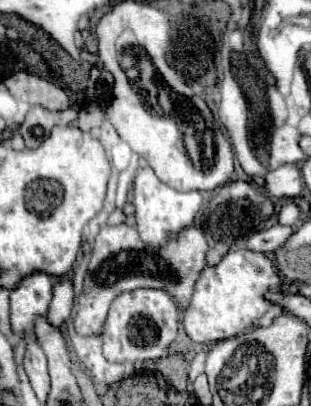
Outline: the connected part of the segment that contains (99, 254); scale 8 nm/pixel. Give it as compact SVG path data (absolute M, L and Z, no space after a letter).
M125 223L117 227L109 225L103 227L95 239L89 271L83 281L83 289L77 297L79 309L75 315L75 331L83 337L99 335L111 301L119 293L137 287L167 289L179 303L179 309L185 309L187 301L191 299L193 285L205 267L205 253L207 253L207 241L203 237L203 231L193 225L181 229L177 237L171 237L163 247L153 247L141 241L139 231Z

